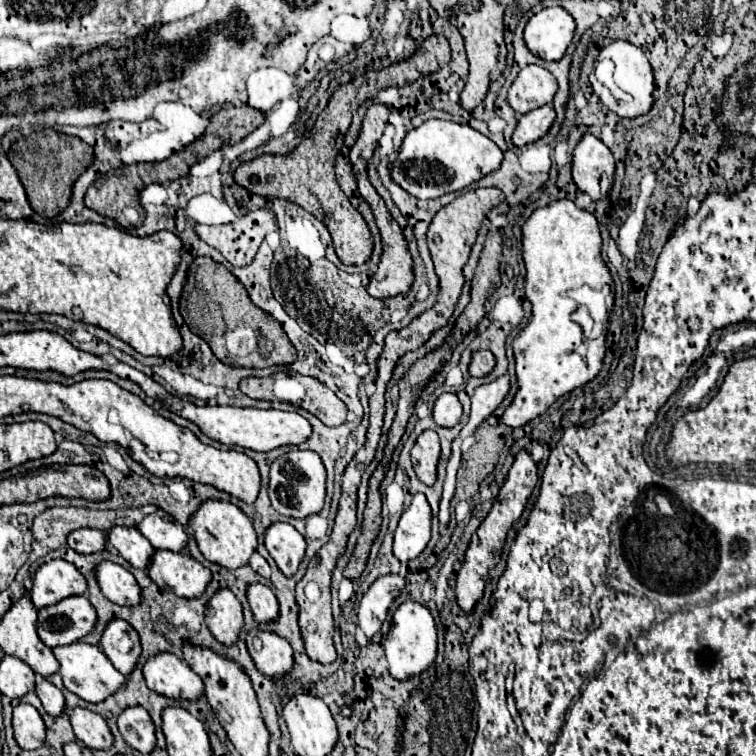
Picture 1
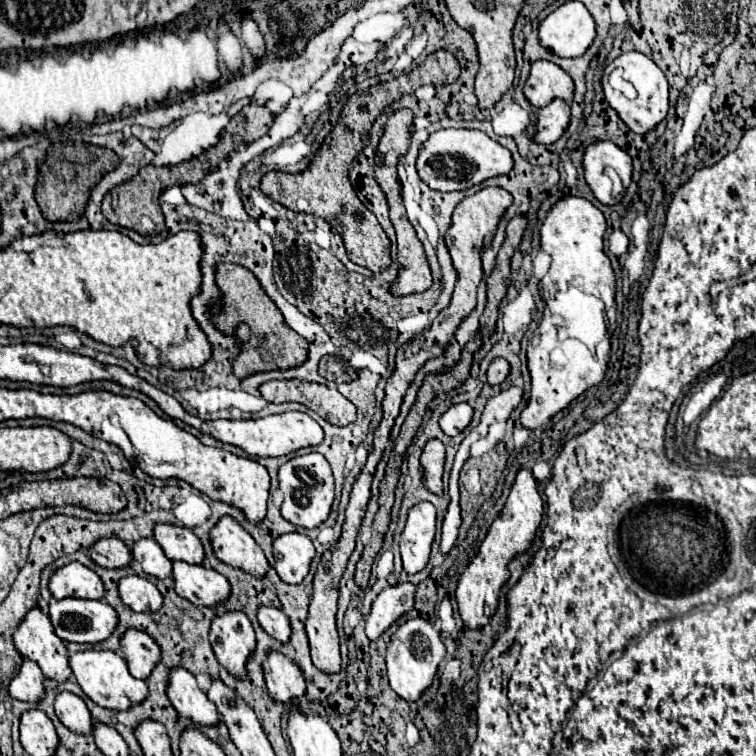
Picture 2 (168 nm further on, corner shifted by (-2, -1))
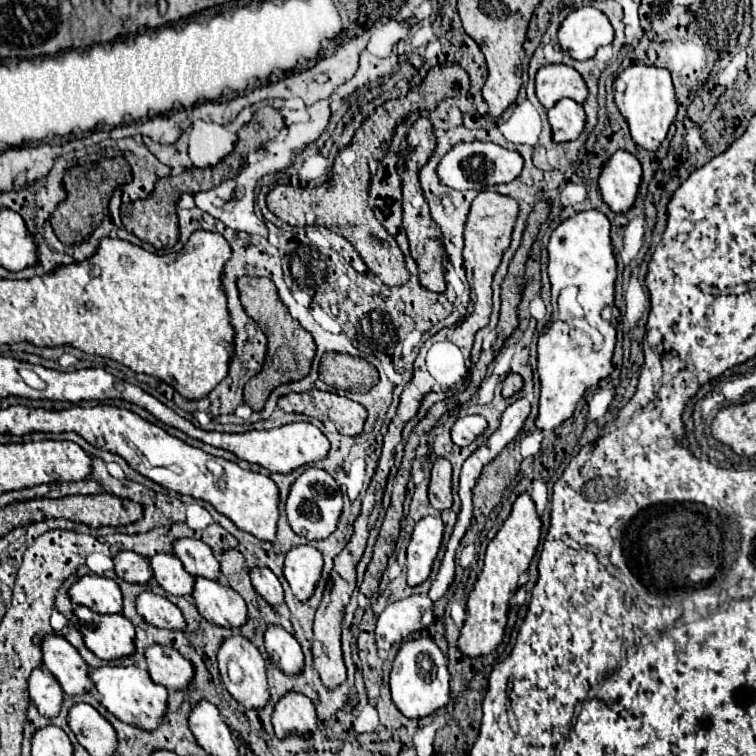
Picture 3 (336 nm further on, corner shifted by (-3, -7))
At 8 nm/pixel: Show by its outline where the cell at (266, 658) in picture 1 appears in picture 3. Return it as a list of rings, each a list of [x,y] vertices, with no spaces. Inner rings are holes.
[[[289,691],[277,701],[271,721],[277,737],[299,735],[309,733],[317,727],[317,713],[307,695]]]

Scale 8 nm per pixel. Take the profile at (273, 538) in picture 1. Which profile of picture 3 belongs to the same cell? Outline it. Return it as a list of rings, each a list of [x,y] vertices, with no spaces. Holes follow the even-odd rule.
[[[297,545],[285,555],[283,575],[299,601],[307,601],[307,597],[311,597],[321,577],[321,567],[323,557],[311,545]]]

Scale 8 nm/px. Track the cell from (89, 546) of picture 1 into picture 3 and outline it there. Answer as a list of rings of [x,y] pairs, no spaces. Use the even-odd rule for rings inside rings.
[[[119,551],[113,555],[113,565],[117,577],[129,583],[147,583],[151,579],[151,567],[147,565],[147,559],[133,551]]]

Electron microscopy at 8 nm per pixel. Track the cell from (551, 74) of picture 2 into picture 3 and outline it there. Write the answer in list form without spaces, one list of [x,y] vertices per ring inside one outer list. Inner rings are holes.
[[[545,65],[535,75],[535,93],[541,105],[551,109],[563,97],[583,103],[587,97],[587,85],[573,67]]]

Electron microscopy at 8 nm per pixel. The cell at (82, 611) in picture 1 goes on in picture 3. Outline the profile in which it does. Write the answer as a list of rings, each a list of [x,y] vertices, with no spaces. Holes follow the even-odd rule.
[[[77,605],[73,609],[73,617],[73,625],[83,635],[85,647],[99,659],[109,661],[131,655],[135,629],[121,613],[105,615]]]

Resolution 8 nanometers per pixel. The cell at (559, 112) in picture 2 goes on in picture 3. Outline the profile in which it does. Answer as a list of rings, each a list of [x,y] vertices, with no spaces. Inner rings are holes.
[[[561,99],[547,111],[547,119],[553,131],[555,143],[573,141],[579,137],[585,125],[585,113],[583,107],[571,99]]]

